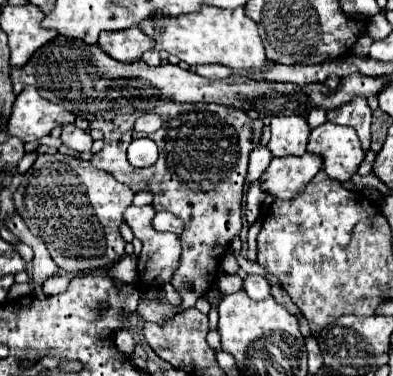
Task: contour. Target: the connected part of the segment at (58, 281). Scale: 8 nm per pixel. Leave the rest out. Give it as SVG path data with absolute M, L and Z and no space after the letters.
M55 274L43 282L43 292L47 296L53 296L53 294L63 292L67 286L69 286L69 276L67 274Z

